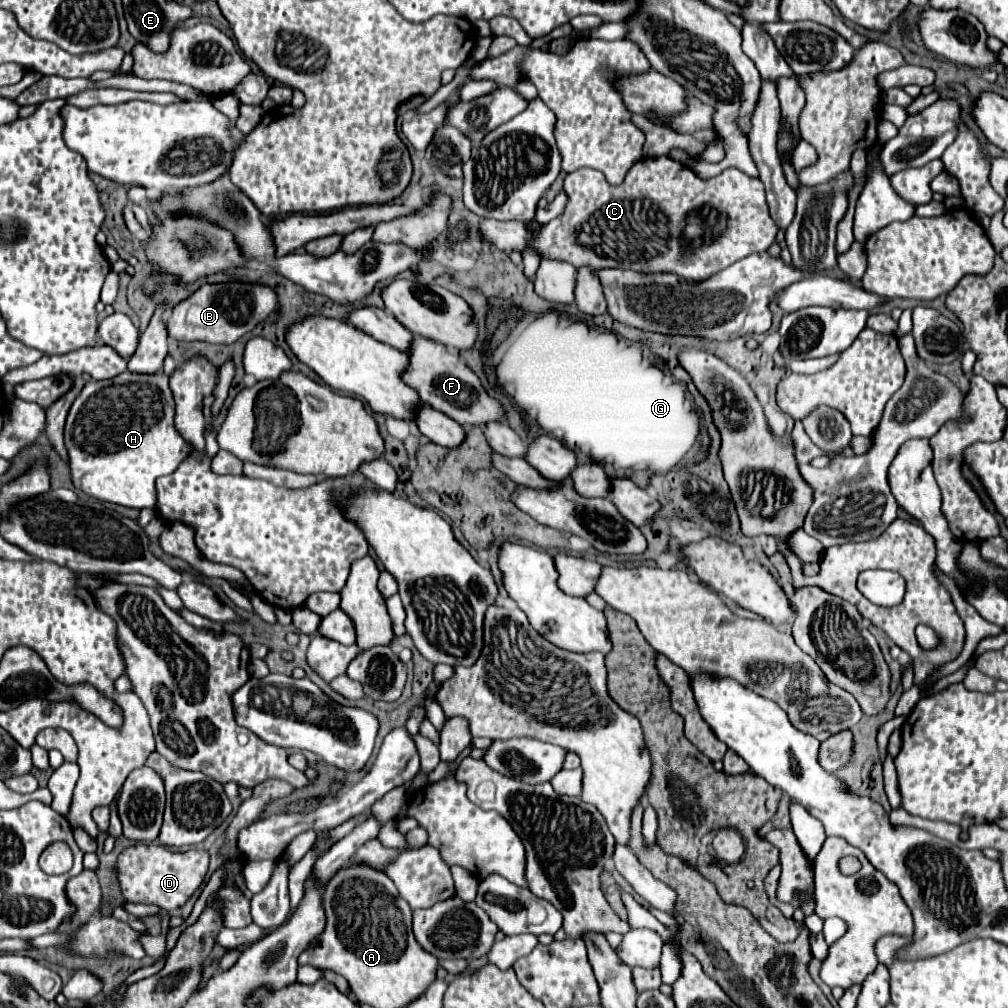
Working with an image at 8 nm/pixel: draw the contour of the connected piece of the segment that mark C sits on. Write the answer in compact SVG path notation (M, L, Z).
M669 156L641 158L627 172L621 186L611 186L605 176L593 168L575 170L565 178L565 194L567 206L563 214L543 226L533 246L539 256L565 260L577 268L589 264L595 270L629 268L645 274L673 272L687 280L701 282L753 252L765 252L779 232L769 216L761 180L749 178L737 168L727 168L711 180L701 180L691 168Z

